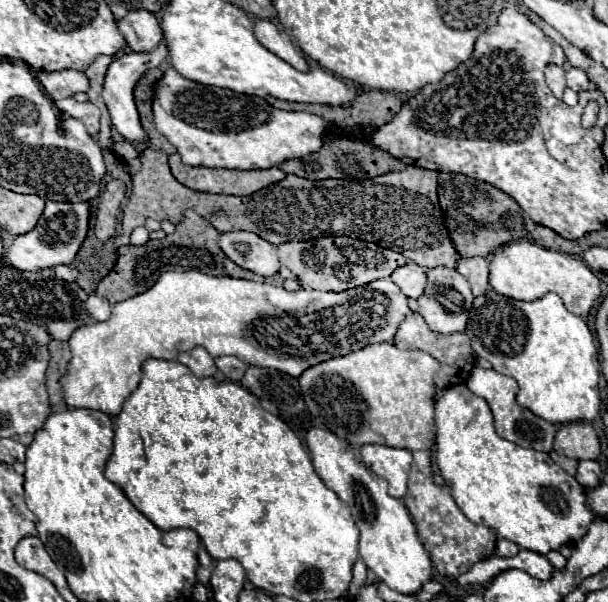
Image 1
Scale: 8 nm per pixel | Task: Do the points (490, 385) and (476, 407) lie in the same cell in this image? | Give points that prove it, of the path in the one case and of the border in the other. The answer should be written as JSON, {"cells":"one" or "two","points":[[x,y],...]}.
{"cells":"two","points":[[466,383],[476,396],[484,398],[488,403],[493,414],[494,426],[498,436],[517,444]]}

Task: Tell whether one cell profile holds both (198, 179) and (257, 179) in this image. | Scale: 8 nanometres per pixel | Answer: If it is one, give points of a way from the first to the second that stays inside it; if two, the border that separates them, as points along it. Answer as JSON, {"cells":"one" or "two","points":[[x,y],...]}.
{"cells":"one","points":[[228,186]]}

